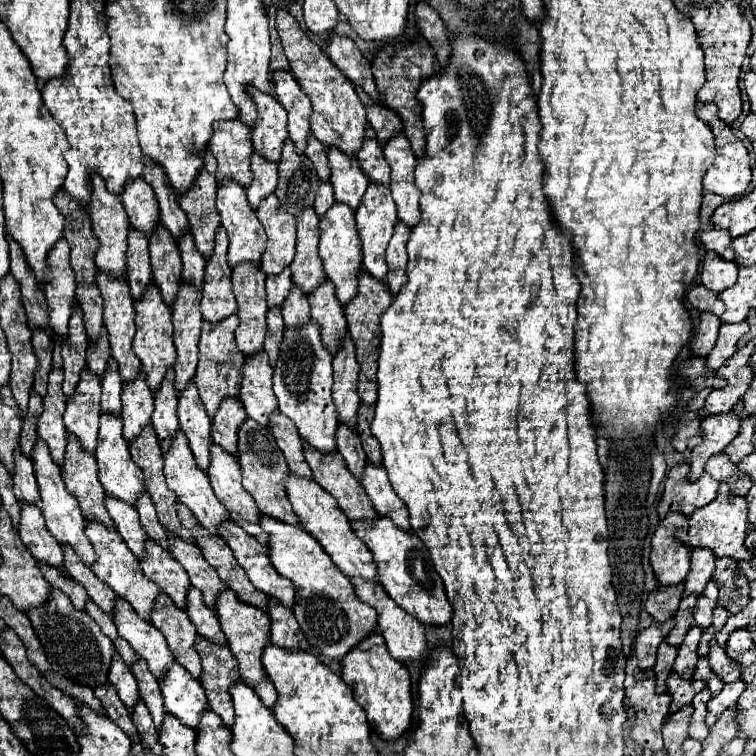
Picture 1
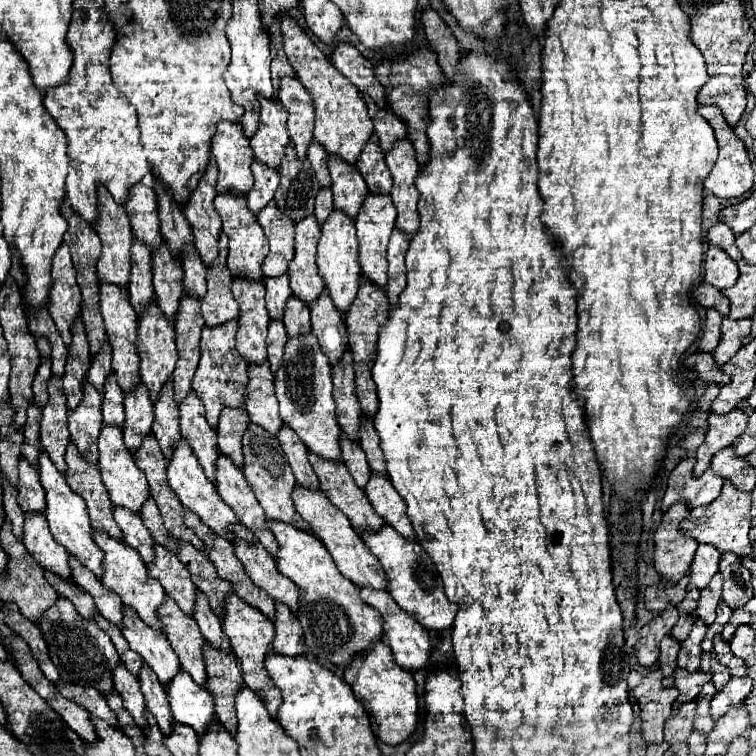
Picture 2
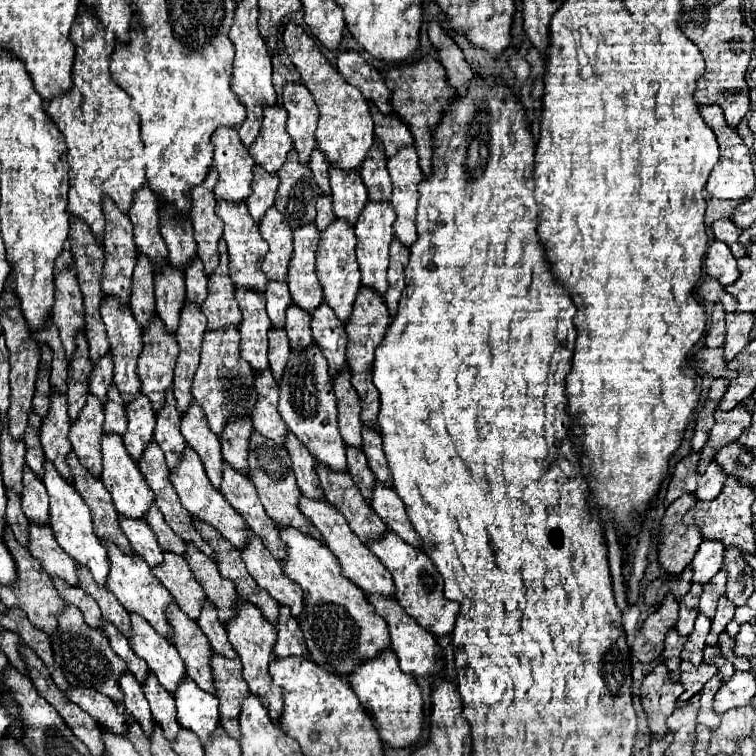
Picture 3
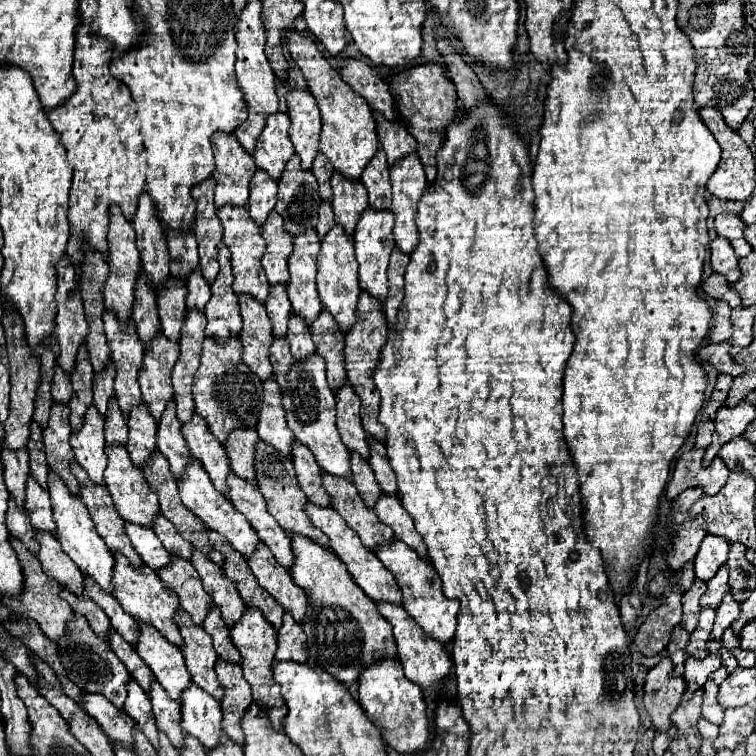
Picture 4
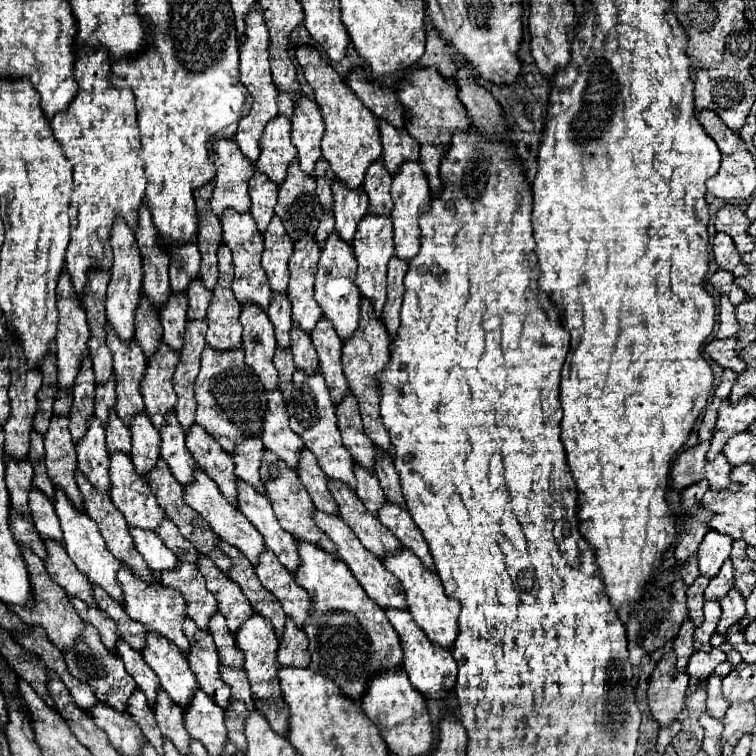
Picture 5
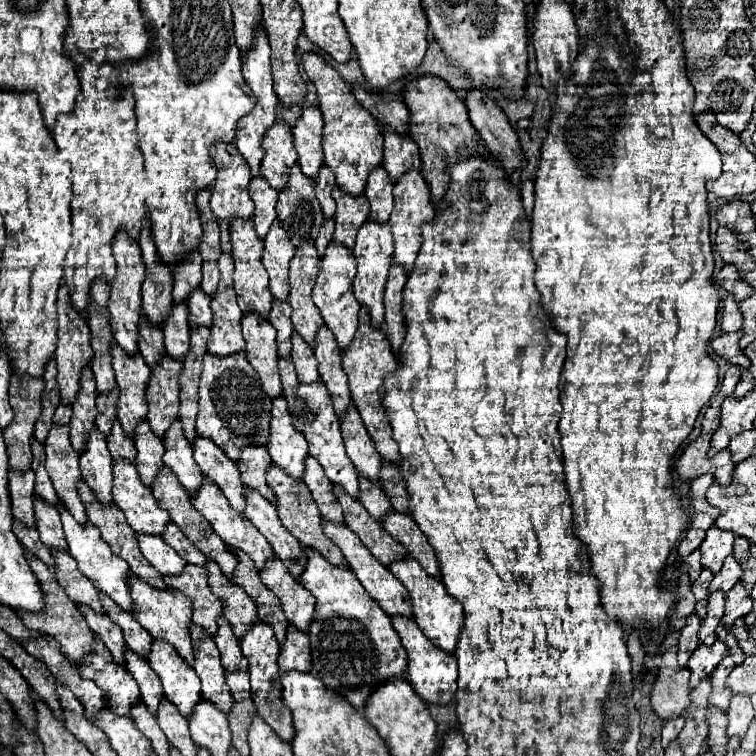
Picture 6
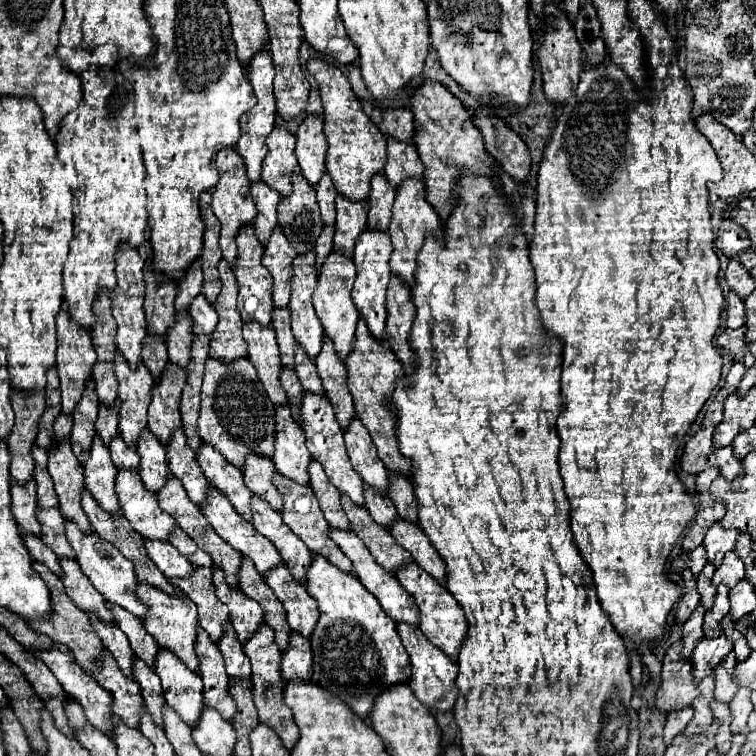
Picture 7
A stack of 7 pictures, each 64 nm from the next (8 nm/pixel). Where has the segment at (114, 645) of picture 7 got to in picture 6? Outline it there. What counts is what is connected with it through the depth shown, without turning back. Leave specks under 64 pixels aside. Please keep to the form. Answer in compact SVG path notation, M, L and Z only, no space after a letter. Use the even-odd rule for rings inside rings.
M78 606L80 612L84 614L88 626L92 628L92 632L106 644L106 648L112 652L112 658L116 664L120 666L126 666L126 658L124 658L124 652L126 652L126 640L124 640L124 634L122 630L106 616L106 614L96 614L94 610L90 610L88 606Z

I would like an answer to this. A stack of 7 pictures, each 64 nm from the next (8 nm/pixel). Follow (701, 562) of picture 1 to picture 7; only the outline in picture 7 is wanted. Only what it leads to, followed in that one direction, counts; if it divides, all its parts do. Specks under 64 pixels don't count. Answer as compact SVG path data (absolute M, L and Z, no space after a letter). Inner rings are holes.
M714 522L704 538L704 546L706 546L706 554L708 554L708 562L712 562L714 566L718 566L724 558L724 554L728 550L734 550L736 538L738 538L738 530L726 530L722 528L720 522Z

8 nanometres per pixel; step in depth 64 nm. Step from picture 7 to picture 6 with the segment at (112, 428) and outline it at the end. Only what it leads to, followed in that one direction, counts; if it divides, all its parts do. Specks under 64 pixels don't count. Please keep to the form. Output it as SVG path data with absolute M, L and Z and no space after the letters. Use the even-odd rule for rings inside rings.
M114 388L108 396L96 398L96 408L98 408L96 428L104 436L110 436L110 430L112 430L112 424L114 424L114 418L116 418L116 402L118 402L118 388Z

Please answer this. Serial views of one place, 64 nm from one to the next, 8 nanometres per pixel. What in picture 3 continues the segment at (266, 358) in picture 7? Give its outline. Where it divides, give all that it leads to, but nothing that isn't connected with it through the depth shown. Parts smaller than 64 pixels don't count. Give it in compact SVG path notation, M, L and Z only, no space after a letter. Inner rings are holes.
M236 290L236 300L244 316L238 326L242 336L240 356L252 366L254 372L264 372L268 368L268 330L272 328L264 306L264 296L254 294L252 290Z

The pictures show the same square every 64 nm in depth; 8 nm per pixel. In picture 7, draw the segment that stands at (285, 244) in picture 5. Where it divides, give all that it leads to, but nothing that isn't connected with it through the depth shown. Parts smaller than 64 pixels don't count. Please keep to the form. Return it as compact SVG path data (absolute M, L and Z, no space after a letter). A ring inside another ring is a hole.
M280 226L274 228L274 234L270 236L270 242L266 244L264 250L264 266L268 268L268 272L274 278L274 306L276 308L288 308L290 302L290 284L292 284L292 274L294 274L294 258L296 258L296 250L290 246L290 242L286 240L286 236L282 234Z

